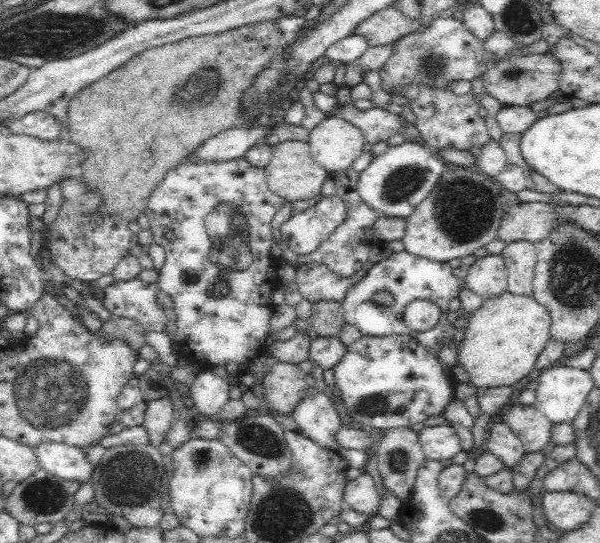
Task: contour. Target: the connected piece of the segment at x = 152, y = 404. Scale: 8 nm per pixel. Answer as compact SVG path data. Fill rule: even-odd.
M163 396L147 402L143 426L147 430L151 446L159 447L164 442L166 434L172 427L172 421L173 404L169 397Z

